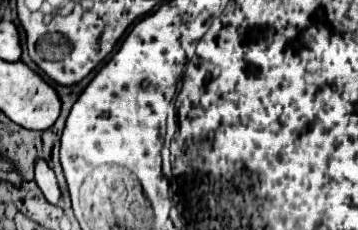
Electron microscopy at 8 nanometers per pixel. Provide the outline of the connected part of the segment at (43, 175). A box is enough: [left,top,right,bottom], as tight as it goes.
[35,159,59,203]

